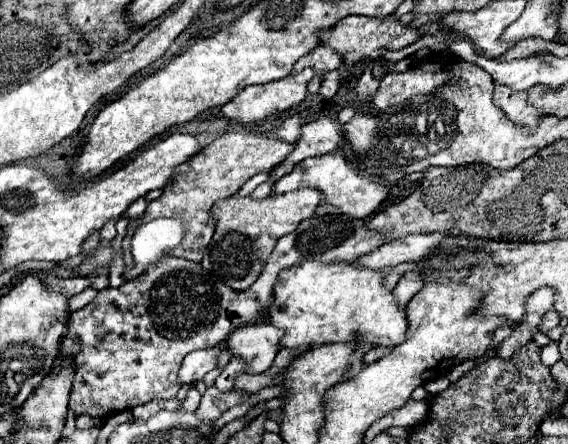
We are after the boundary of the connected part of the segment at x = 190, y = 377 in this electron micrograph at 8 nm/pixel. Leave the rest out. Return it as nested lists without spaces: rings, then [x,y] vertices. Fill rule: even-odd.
[[[205,348],[205,350],[195,350],[187,354],[179,370],[179,382],[195,384],[197,380],[201,380],[209,370],[217,368],[219,354],[221,354],[221,348]]]

